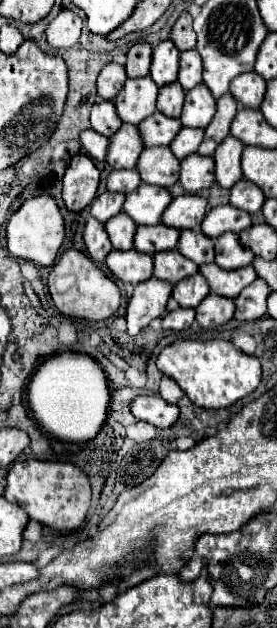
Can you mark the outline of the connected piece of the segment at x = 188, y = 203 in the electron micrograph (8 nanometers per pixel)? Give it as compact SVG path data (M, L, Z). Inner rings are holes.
M183 194L173 198L171 206L163 212L161 222L177 230L185 230L185 228L199 230L205 212L207 212L207 200L203 196Z

